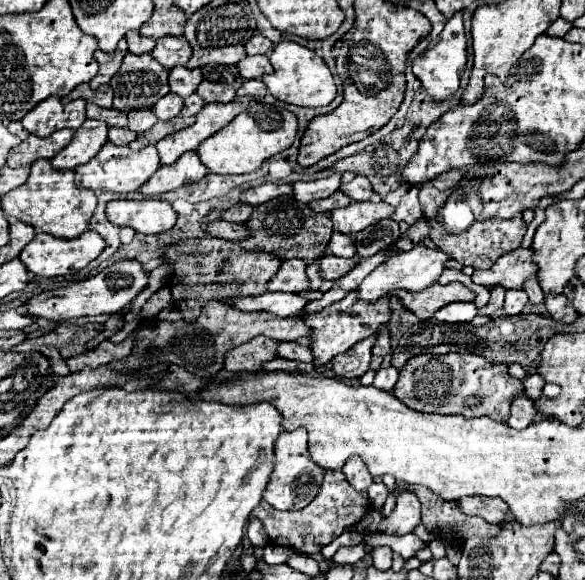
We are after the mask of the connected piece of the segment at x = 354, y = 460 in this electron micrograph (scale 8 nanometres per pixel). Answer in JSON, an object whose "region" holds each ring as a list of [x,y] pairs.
{"region":[[[351,457],[345,467],[343,467],[343,473],[347,477],[347,481],[357,489],[357,491],[367,491],[369,485],[373,483],[369,471],[367,471],[367,465],[361,461],[361,457]]]}

